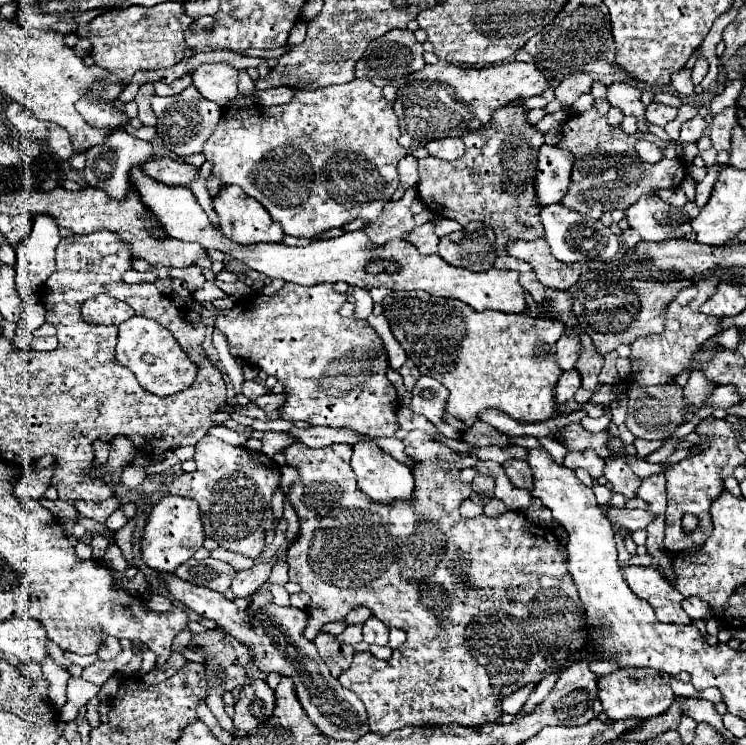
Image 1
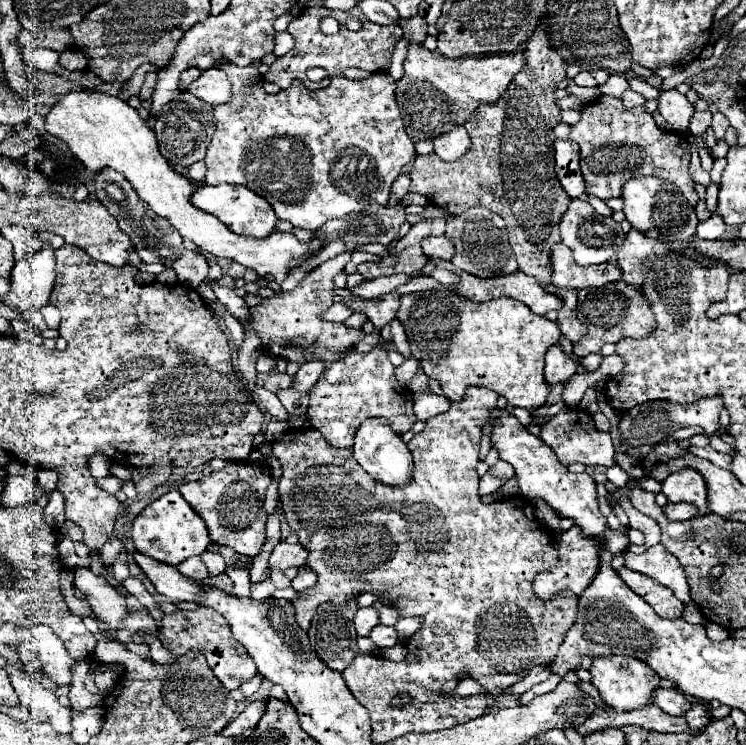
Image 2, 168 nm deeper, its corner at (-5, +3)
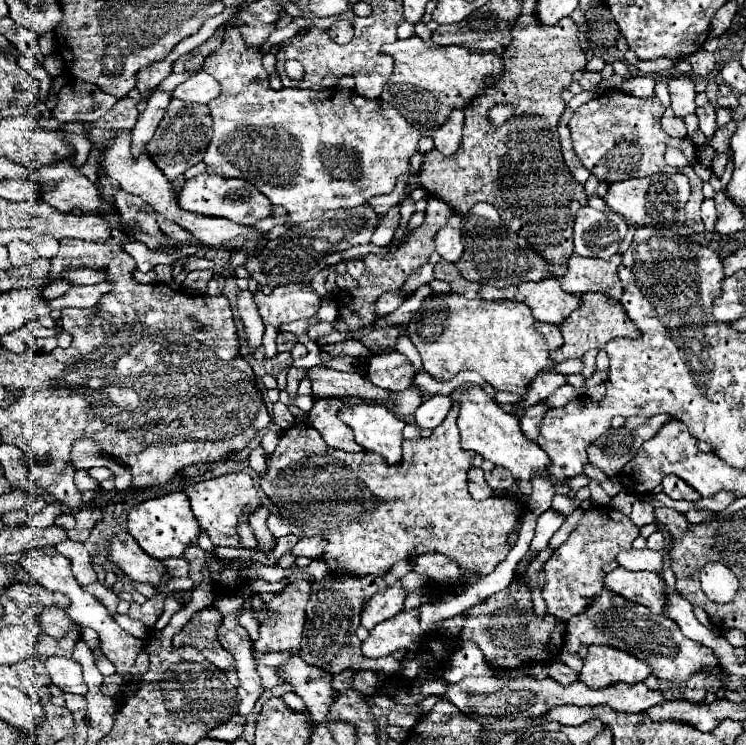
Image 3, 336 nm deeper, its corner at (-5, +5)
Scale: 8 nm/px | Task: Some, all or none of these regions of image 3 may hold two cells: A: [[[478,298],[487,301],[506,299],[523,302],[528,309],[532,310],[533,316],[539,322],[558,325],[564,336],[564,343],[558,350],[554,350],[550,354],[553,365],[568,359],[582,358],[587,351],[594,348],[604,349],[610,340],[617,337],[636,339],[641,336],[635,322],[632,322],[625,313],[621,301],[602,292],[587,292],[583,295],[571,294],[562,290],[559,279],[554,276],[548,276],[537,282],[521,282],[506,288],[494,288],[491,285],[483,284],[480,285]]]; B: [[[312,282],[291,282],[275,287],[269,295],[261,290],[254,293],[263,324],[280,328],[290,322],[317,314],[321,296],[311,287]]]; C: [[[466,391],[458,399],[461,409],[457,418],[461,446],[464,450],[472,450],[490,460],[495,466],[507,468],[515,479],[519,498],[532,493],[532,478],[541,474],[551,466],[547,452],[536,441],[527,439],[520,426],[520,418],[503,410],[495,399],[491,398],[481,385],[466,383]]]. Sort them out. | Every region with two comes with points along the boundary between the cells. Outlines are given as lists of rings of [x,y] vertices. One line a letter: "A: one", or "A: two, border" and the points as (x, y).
A: two, border (580, 295), (578, 306), (557, 324)
B: one
C: one

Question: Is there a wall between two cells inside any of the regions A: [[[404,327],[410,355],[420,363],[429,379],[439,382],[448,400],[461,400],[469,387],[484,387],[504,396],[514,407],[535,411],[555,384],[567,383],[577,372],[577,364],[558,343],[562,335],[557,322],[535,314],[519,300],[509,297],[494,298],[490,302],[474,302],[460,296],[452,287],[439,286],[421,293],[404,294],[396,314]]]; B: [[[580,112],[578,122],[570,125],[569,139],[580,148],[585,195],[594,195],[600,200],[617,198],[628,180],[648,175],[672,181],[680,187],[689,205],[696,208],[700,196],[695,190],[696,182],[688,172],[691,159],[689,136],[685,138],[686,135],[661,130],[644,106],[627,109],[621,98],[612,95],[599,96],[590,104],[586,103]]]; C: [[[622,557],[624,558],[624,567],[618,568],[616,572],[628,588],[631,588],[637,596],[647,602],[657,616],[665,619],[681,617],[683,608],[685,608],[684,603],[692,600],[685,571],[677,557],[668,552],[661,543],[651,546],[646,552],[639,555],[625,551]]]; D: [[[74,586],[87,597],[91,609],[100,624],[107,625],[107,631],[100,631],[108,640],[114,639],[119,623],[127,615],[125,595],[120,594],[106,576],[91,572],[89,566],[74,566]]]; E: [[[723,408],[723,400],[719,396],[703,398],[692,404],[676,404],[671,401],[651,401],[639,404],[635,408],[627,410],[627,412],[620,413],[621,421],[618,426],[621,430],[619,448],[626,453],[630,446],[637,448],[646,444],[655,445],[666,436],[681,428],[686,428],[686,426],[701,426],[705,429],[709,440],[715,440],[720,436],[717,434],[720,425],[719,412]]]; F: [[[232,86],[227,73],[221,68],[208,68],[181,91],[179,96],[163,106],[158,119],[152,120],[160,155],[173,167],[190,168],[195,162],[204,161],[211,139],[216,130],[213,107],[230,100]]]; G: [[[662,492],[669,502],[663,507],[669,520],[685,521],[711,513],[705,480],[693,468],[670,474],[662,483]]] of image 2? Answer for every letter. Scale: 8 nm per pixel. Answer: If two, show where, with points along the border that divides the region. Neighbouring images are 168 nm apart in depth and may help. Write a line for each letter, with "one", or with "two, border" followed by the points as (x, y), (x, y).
A: two, border (557, 343), (545, 353), (544, 357), (543, 376), (550, 386)
B: one
C: two, border (624, 567), (639, 571), (666, 585), (678, 599), (684, 602)
D: one
E: one
F: two, border (185, 91), (199, 98), (213, 106)
G: two, border (669, 503), (690, 502), (700, 514)

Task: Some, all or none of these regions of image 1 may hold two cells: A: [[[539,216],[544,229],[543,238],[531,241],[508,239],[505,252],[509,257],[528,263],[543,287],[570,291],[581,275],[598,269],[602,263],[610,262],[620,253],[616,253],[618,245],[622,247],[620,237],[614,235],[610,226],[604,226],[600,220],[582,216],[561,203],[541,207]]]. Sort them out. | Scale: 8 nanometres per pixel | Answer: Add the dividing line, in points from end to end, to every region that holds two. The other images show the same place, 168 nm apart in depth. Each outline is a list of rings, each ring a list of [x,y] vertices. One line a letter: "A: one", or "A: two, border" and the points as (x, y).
A: two, border (543, 238), (551, 254), (563, 262), (583, 262), (595, 259), (601, 263)

